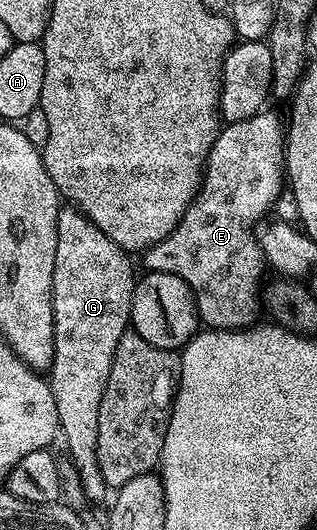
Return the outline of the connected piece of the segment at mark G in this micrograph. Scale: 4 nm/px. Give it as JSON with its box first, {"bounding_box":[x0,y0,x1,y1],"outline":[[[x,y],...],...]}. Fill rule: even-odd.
{"bounding_box":[48,205,136,503],"outline":[[[66,205],[58,212],[56,229],[56,265],[52,273],[52,293],[54,294],[54,360],[48,372],[48,382],[52,397],[56,401],[58,430],[61,438],[66,438],[70,450],[73,470],[81,477],[83,490],[91,503],[97,503],[108,494],[103,474],[98,468],[96,457],[96,437],[100,425],[100,401],[104,397],[104,385],[108,385],[108,373],[112,369],[112,357],[120,337],[130,327],[130,310],[136,274],[130,264],[131,256],[123,251],[116,241],[109,239],[93,221],[78,207]]]}

